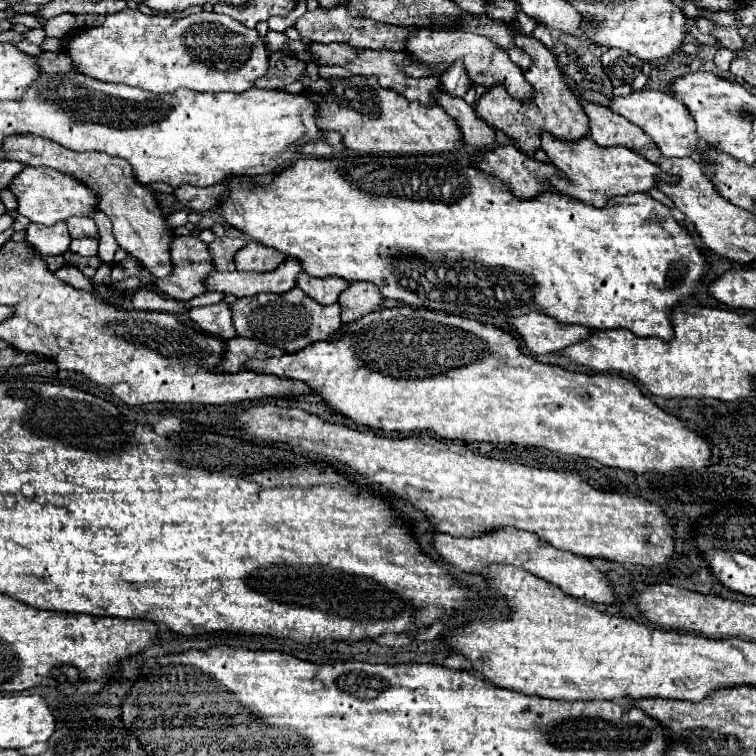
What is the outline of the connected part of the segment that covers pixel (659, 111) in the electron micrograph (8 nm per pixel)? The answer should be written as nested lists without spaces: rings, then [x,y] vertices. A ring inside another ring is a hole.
[[[641,90],[641,92],[631,92],[627,96],[611,96],[609,108],[625,116],[629,122],[637,124],[641,130],[645,130],[651,136],[651,140],[657,144],[657,148],[663,152],[663,156],[669,156],[669,158],[693,156],[697,148],[693,118],[689,116],[689,110],[685,108],[685,104],[675,100],[671,94],[659,92],[659,90]]]

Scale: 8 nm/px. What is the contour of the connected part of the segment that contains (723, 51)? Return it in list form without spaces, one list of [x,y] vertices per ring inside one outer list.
[[[719,48],[717,50],[717,54],[715,54],[715,66],[719,68],[719,70],[723,70],[723,72],[727,72],[729,70],[729,64],[731,64],[731,60],[733,60],[733,52],[729,52],[727,48]]]

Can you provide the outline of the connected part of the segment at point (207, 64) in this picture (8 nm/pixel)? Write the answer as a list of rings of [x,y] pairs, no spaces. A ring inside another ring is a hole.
[[[125,8],[105,18],[101,26],[77,28],[67,50],[77,72],[101,82],[117,82],[155,94],[189,88],[195,92],[243,92],[267,74],[269,54],[257,30],[245,28],[231,16],[199,12],[185,18],[147,16]]]

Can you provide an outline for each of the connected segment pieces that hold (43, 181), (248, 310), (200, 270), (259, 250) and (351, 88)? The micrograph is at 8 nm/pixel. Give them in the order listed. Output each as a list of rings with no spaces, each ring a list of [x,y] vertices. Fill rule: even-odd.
[[[25,166],[9,184],[9,190],[17,198],[17,212],[35,224],[53,226],[69,216],[89,216],[97,208],[97,194],[85,184],[77,182],[73,176],[57,172],[53,168],[31,168]]]
[[[291,288],[285,294],[257,294],[257,296],[249,296],[249,298],[239,298],[233,304],[229,304],[229,308],[233,314],[233,326],[237,330],[237,336],[257,338],[257,340],[261,340],[269,346],[277,346],[285,352],[297,352],[297,350],[305,348],[307,344],[313,344],[317,340],[327,340],[341,328],[341,318],[339,318],[341,308],[337,304],[321,306],[313,298],[305,296],[299,288]],[[281,312],[285,318],[279,324],[277,314],[281,314]],[[255,314],[265,314],[263,326],[259,326],[259,322],[257,322],[261,316],[255,316]]]
[[[173,236],[171,240],[173,270],[165,278],[153,278],[153,288],[175,300],[189,300],[205,292],[203,280],[213,272],[213,258],[207,244],[197,236]]]
[[[249,242],[241,250],[237,250],[235,256],[235,266],[237,270],[247,270],[247,272],[273,272],[283,264],[285,256],[281,252],[275,252],[273,248],[261,246],[257,242]]]
[[[319,66],[319,80],[311,80],[307,72],[297,80],[305,86],[303,94],[317,104],[317,126],[339,132],[345,148],[365,154],[447,152],[461,140],[457,124],[439,104],[411,104],[395,90],[381,88],[375,78],[351,74],[341,66]]]

